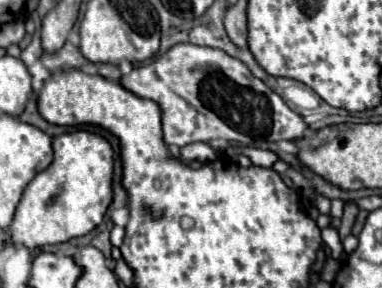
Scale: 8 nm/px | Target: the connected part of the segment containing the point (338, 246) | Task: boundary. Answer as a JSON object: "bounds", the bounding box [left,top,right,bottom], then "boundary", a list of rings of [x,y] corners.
{"bounds":[321,227,343,261],"boundary":[[[331,227],[321,229],[321,239],[323,239],[323,243],[331,249],[331,257],[335,259],[335,261],[341,260],[343,246],[339,235],[337,235],[337,229],[331,229]]]}

